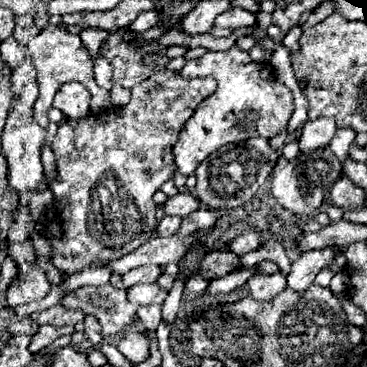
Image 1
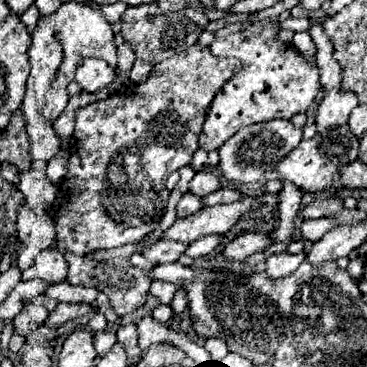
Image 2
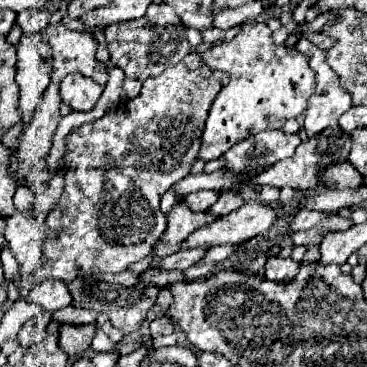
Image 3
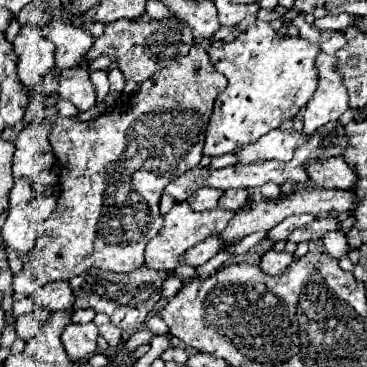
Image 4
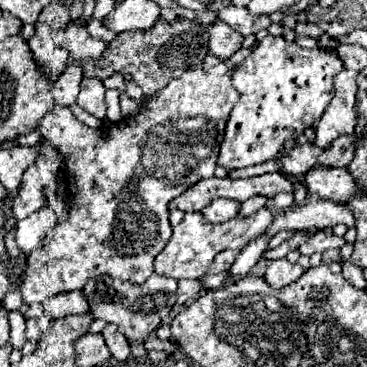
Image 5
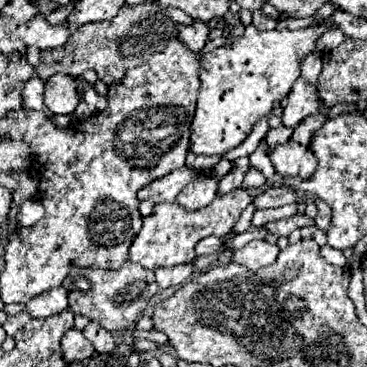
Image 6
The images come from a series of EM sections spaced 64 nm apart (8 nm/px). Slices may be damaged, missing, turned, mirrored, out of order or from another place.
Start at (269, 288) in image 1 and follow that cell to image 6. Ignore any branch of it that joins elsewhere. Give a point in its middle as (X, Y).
(257, 254)

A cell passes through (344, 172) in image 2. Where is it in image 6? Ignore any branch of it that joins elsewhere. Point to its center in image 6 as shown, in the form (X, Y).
(291, 159)

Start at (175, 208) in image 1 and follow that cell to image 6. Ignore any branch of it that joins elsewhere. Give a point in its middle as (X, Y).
(196, 196)

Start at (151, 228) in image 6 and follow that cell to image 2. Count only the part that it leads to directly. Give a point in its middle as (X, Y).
(188, 205)

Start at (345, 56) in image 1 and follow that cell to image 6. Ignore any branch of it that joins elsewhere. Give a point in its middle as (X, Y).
(357, 71)

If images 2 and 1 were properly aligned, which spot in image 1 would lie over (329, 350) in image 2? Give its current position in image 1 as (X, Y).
(316, 365)

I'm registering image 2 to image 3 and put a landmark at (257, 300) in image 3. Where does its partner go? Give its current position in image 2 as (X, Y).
(255, 289)

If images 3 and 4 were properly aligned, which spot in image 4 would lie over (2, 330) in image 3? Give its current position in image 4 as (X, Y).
(2, 330)

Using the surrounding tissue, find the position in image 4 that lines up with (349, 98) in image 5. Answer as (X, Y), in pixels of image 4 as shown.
(335, 82)

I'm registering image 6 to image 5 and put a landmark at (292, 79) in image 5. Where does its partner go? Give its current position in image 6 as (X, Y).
(256, 63)

